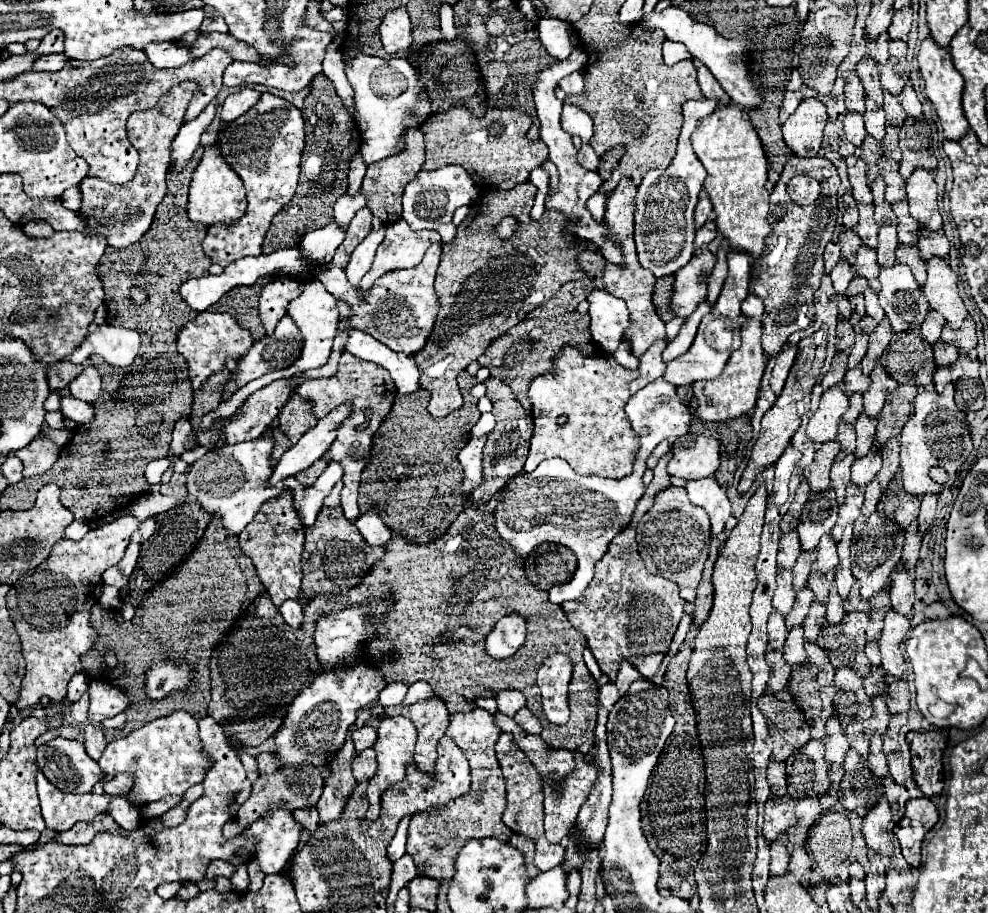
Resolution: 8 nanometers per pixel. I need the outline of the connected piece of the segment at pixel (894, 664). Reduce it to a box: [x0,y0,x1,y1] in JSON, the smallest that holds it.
[878,610,912,678]

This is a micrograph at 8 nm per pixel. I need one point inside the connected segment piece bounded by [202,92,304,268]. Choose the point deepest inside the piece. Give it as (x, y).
(264, 146)

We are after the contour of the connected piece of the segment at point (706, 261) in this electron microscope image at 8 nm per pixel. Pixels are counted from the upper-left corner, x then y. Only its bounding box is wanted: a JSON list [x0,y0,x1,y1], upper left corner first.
[672,252,716,318]

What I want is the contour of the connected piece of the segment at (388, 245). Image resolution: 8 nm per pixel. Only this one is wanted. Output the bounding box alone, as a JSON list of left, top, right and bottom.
[360,218,442,290]

